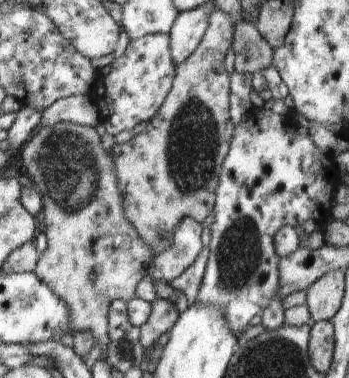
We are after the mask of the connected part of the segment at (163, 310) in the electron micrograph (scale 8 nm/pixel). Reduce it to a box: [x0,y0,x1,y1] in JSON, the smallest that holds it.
[139,299,179,352]

